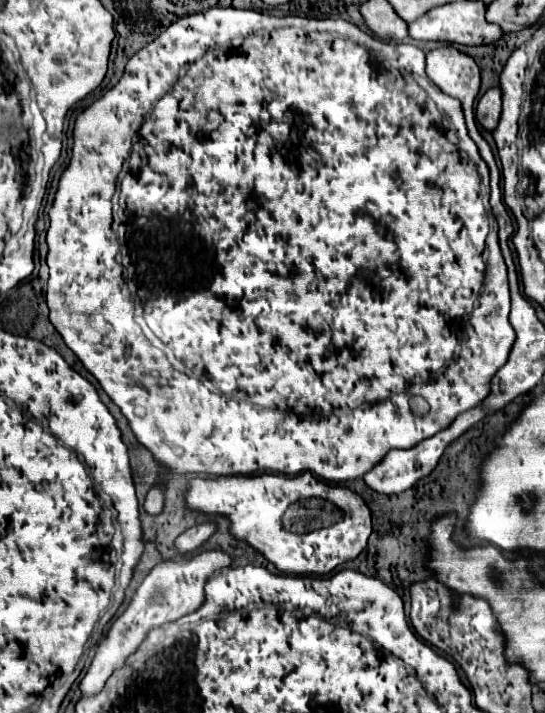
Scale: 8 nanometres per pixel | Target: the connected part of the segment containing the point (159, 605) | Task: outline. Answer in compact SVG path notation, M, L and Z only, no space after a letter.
M202 551L190 559L166 559L162 563L158 563L148 577L142 581L142 585L138 587L138 591L134 593L128 609L112 623L106 639L98 645L96 657L86 673L86 677L80 683L80 691L82 695L96 695L102 691L106 679L120 667L124 667L128 655L132 655L140 643L146 639L148 631L164 625L164 623L172 623L188 613L194 613L196 607L200 607L204 603L204 585L206 579L210 579L210 575L228 571L232 567L232 555L224 553L224 551Z

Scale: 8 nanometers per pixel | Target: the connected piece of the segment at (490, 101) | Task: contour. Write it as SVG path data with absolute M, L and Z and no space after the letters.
M492 87L492 89L488 89L480 97L480 101L476 105L476 119L488 131L492 131L498 125L498 119L500 119L500 103L502 103L500 99L502 99L502 89L500 87Z

